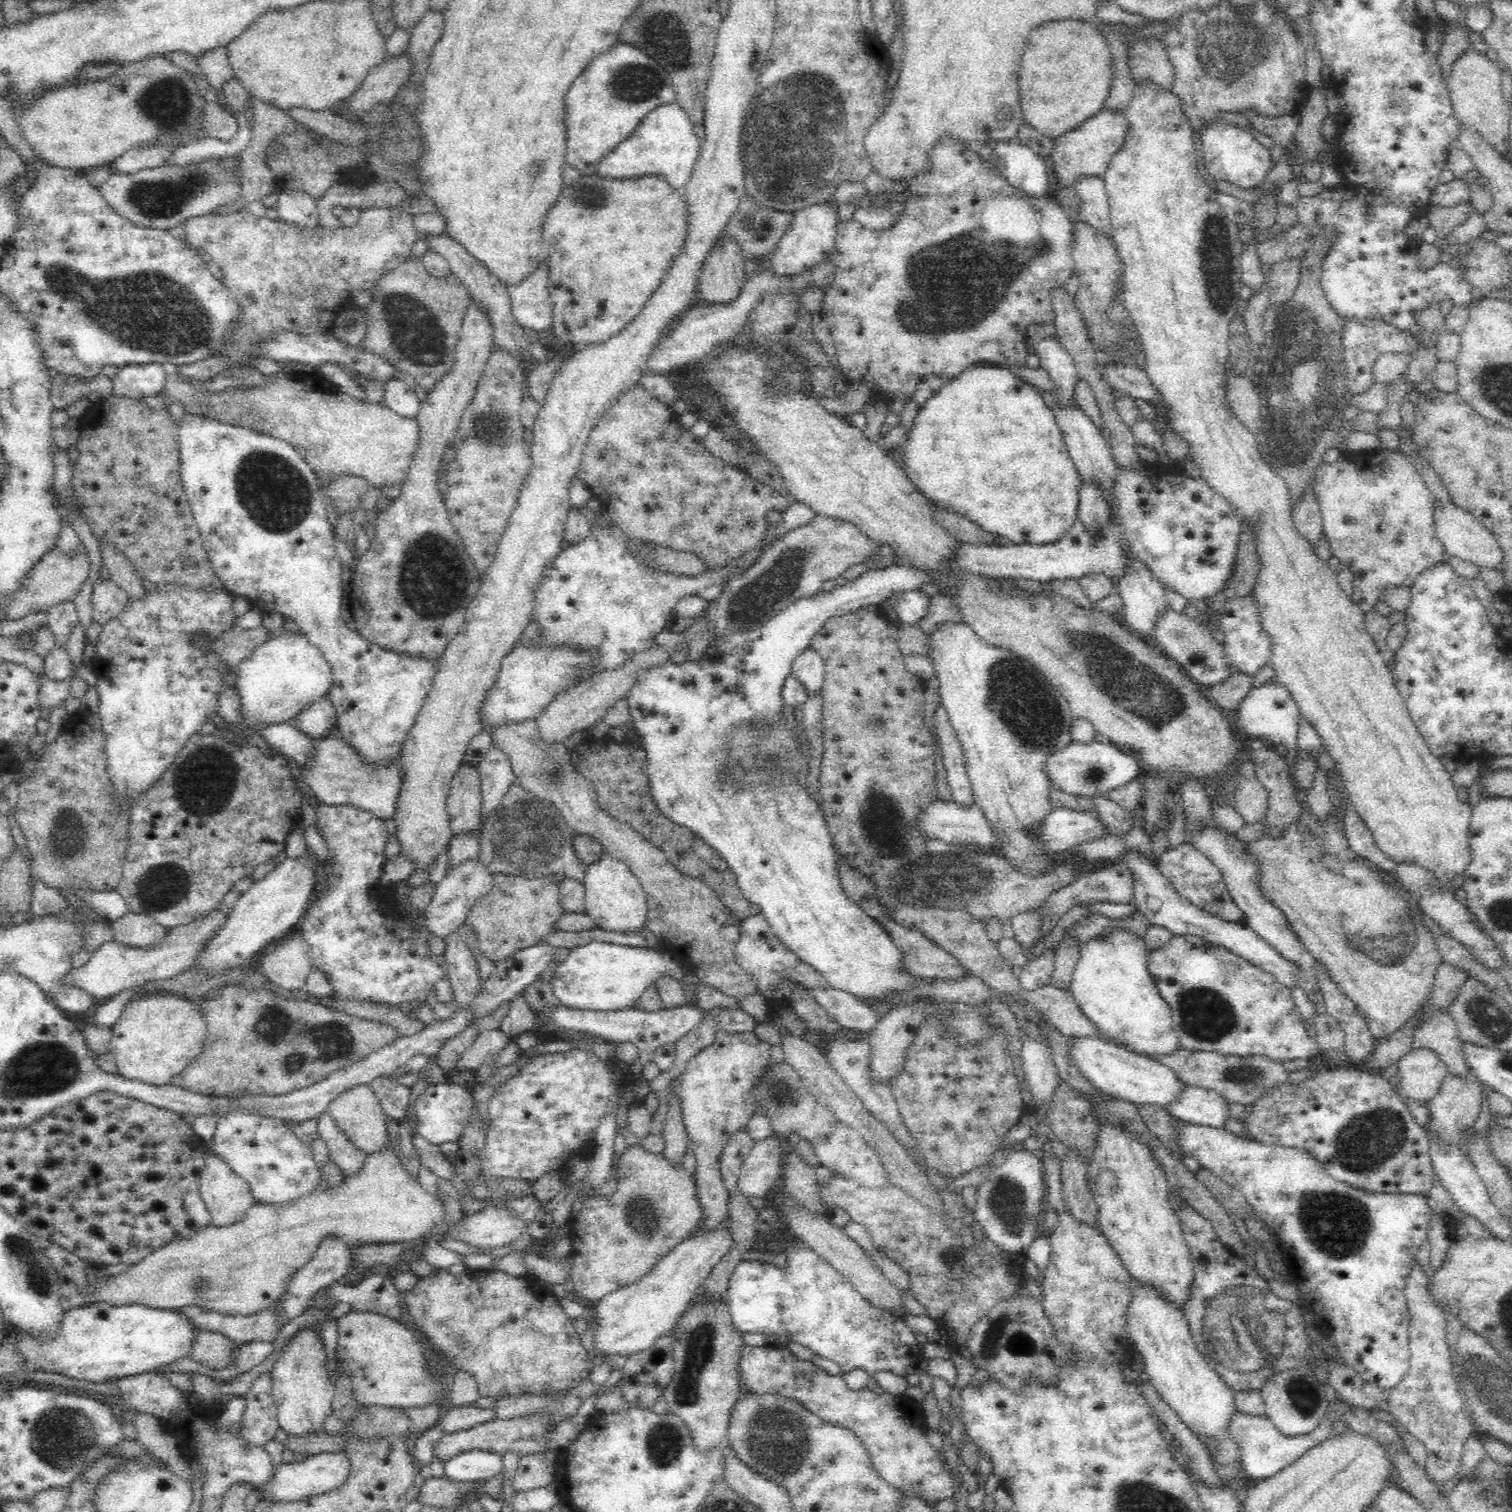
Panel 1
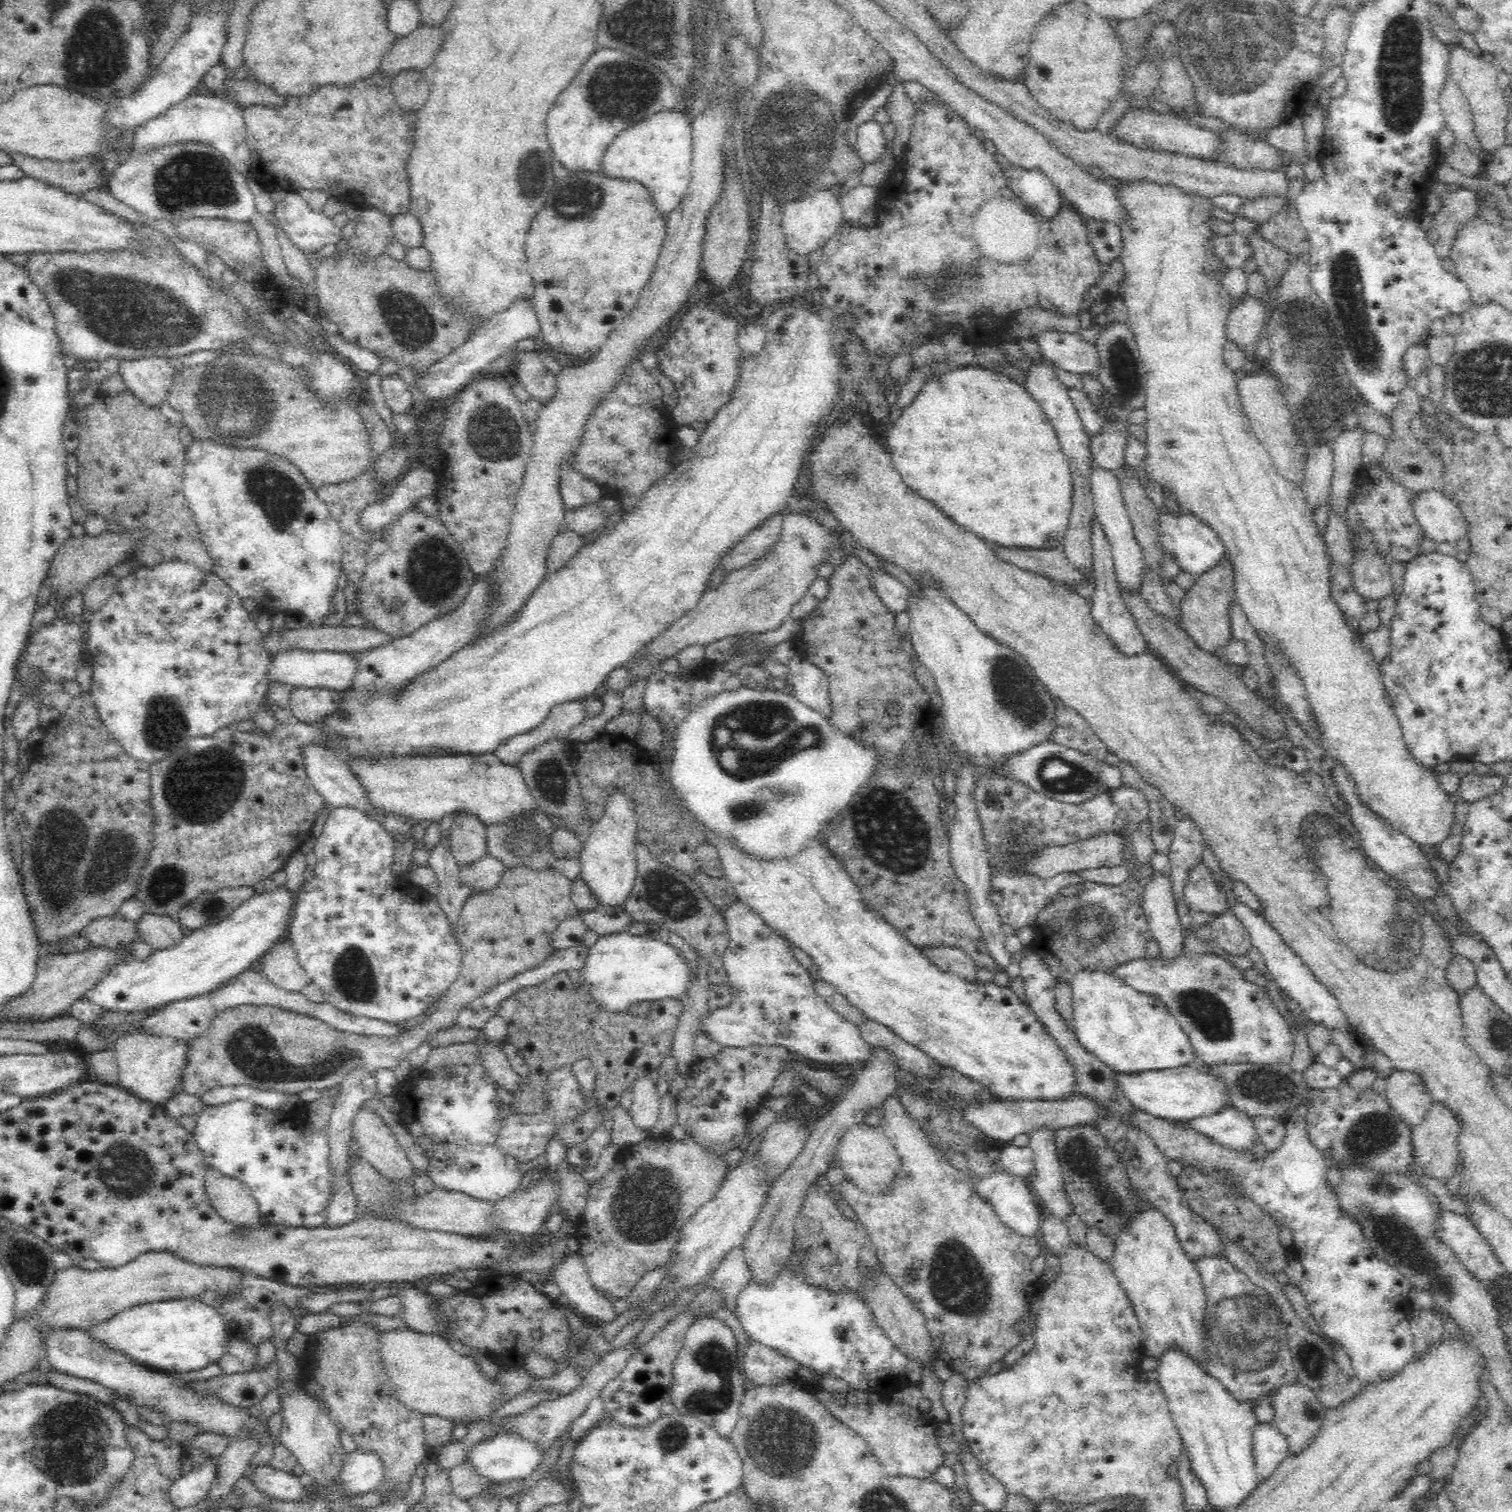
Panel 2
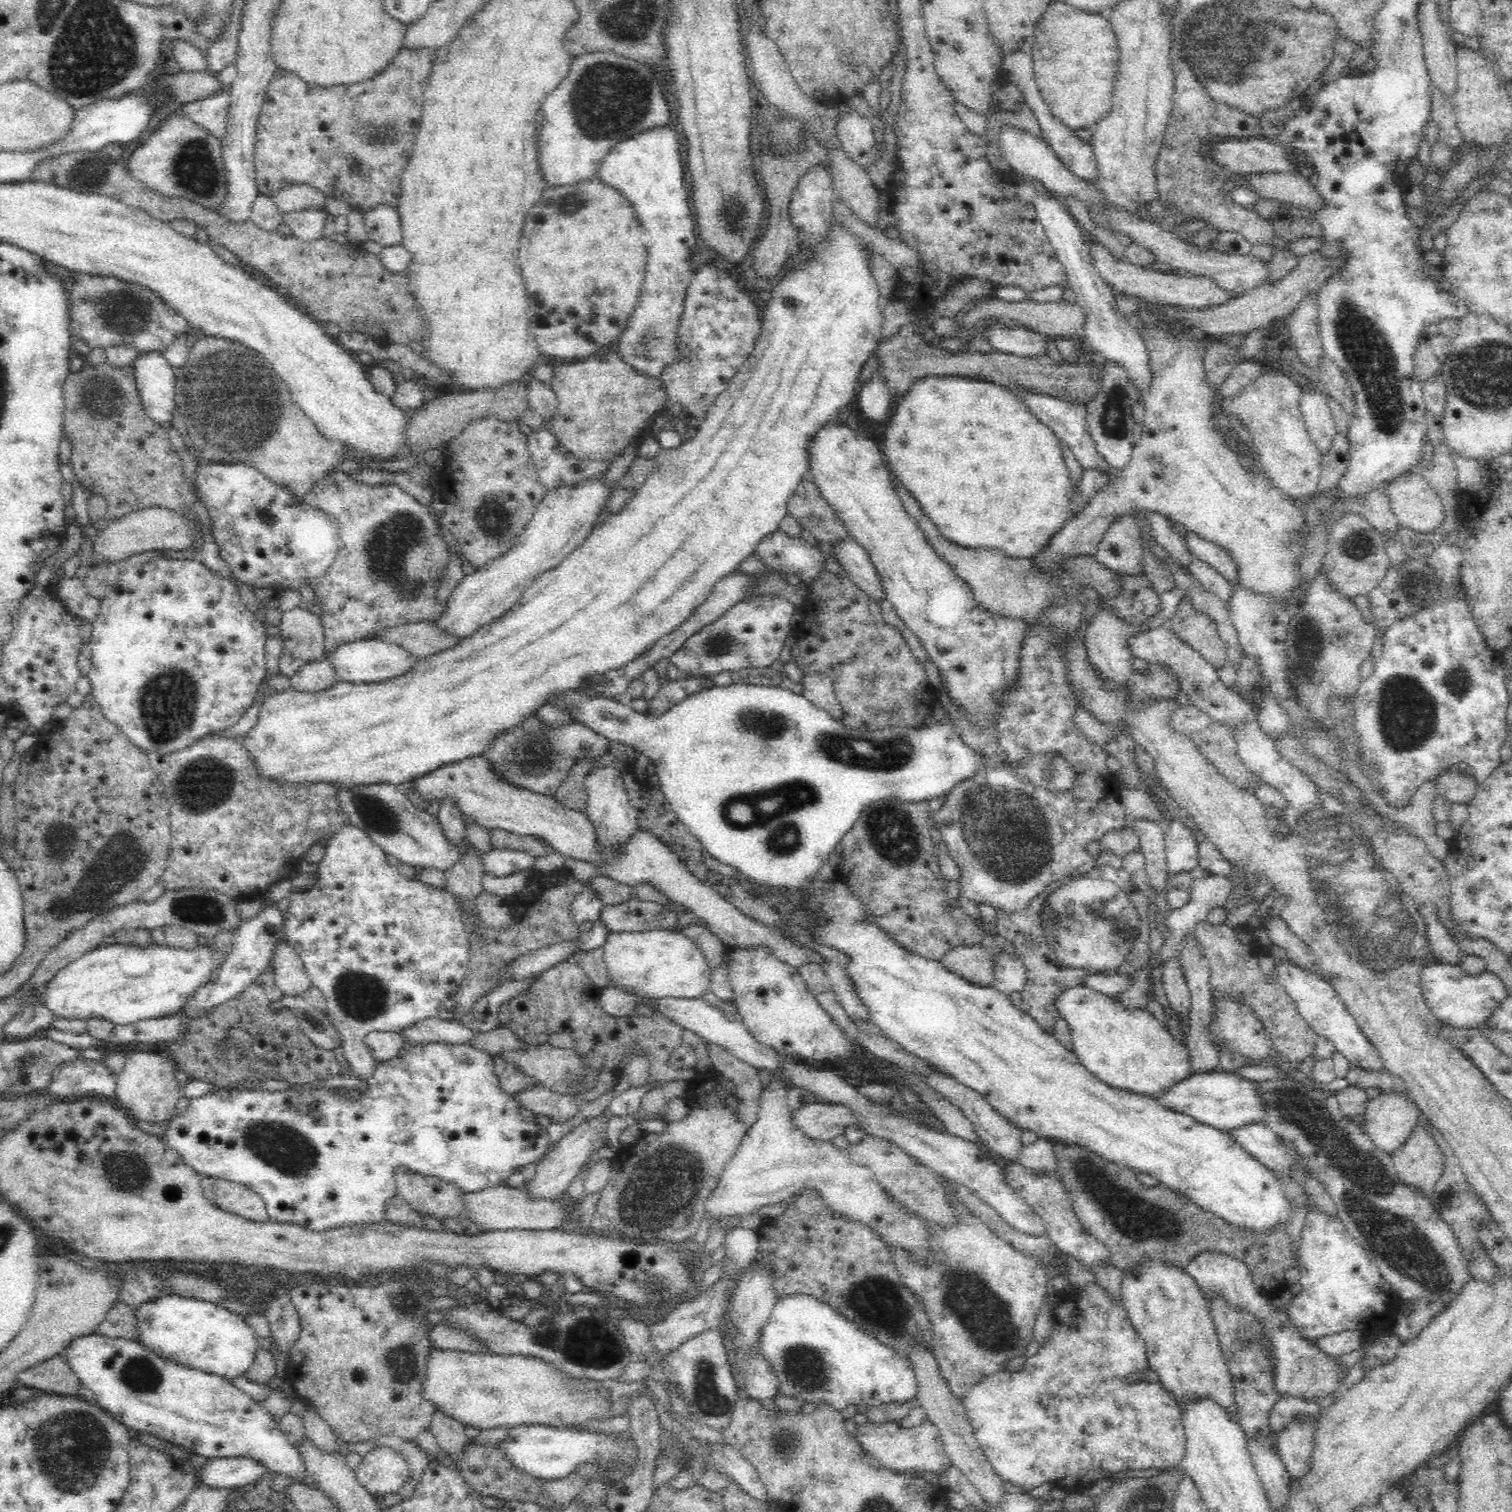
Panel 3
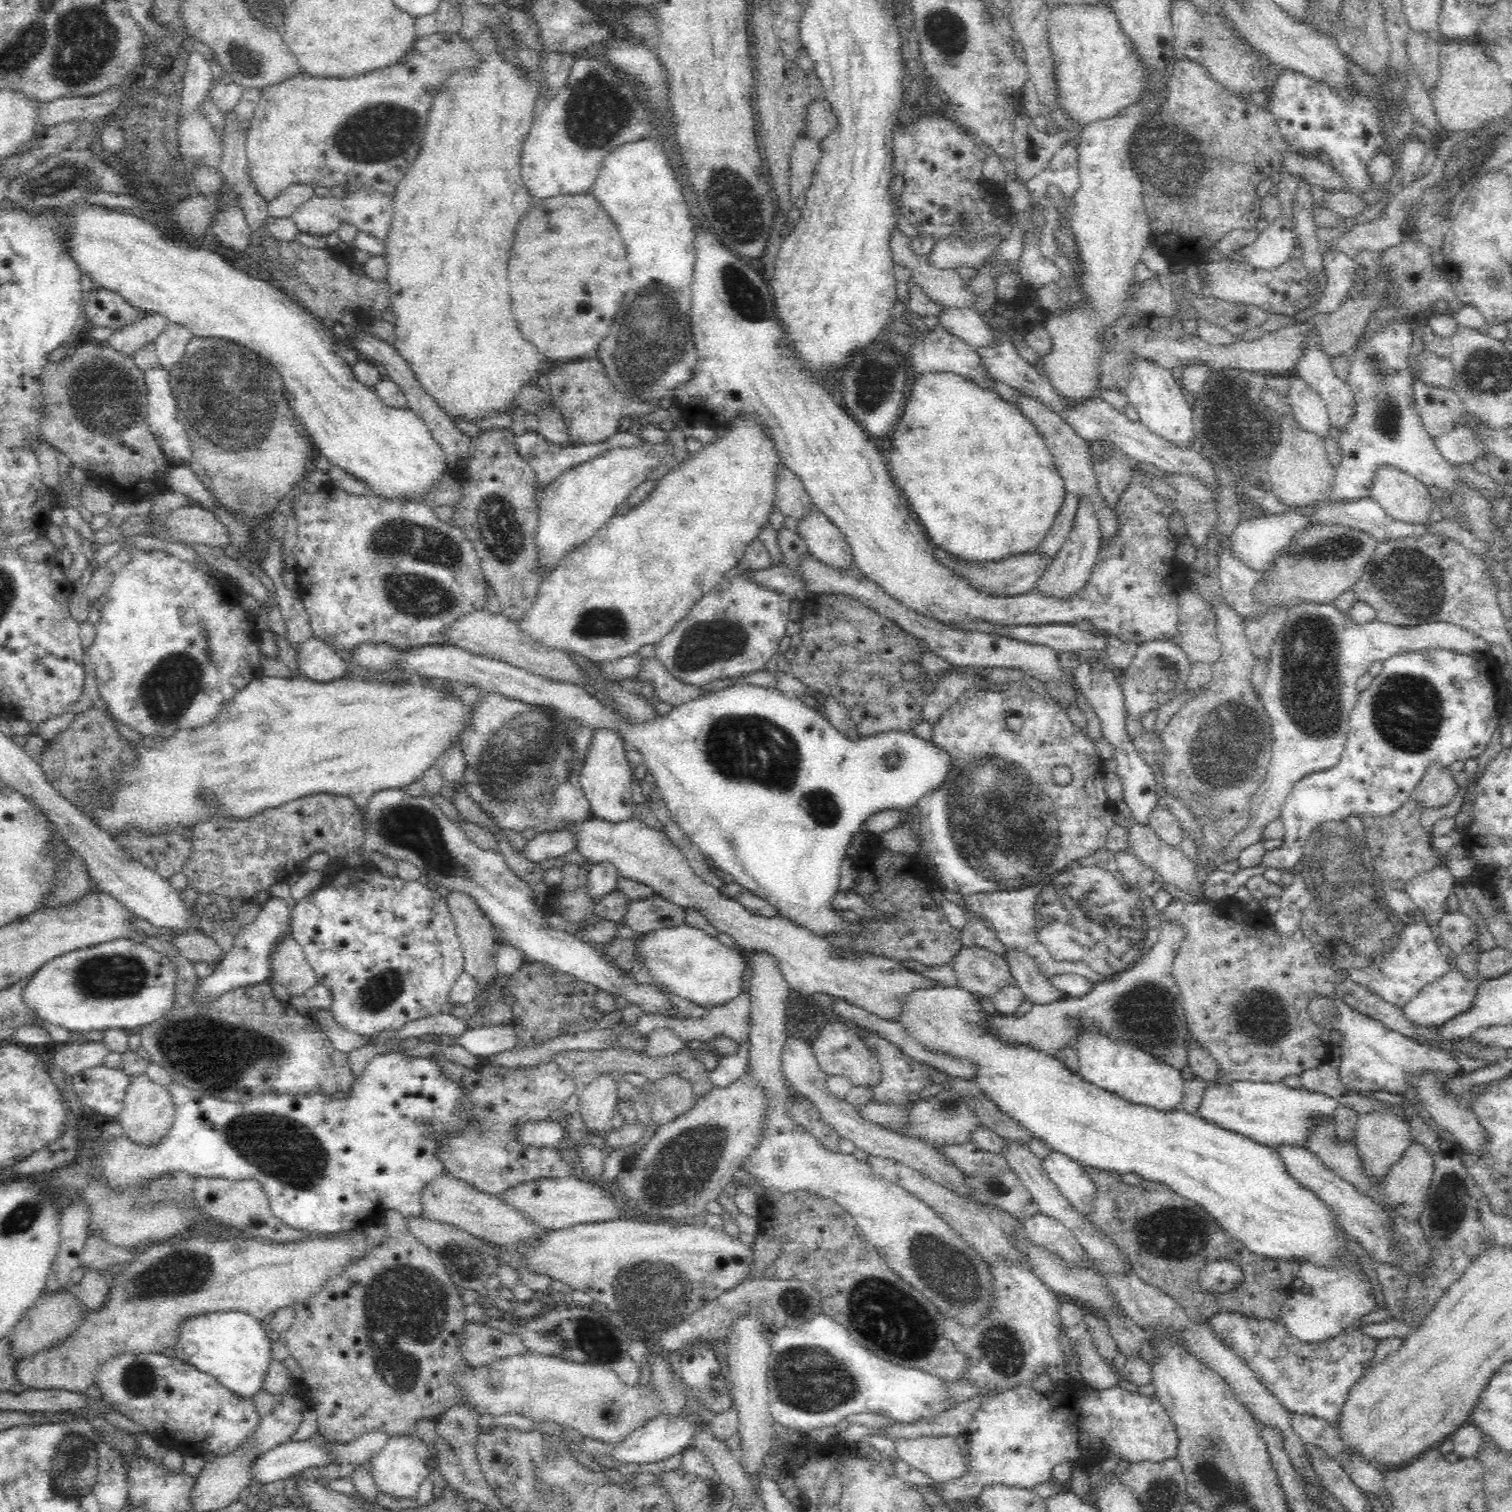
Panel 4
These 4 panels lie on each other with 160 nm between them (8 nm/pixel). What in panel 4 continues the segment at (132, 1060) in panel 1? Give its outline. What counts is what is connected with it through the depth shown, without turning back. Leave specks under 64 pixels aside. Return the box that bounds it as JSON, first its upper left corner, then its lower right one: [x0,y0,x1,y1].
[118,1073,175,1149]

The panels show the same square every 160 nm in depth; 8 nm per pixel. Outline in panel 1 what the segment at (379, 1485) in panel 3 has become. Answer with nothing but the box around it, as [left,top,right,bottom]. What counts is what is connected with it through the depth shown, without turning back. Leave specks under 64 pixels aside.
[258,1450,354,1500]

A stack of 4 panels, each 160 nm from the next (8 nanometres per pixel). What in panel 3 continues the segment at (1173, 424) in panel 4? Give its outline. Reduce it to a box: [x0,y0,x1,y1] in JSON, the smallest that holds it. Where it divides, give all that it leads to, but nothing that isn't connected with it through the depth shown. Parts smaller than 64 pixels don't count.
[1033,195,1154,405]

